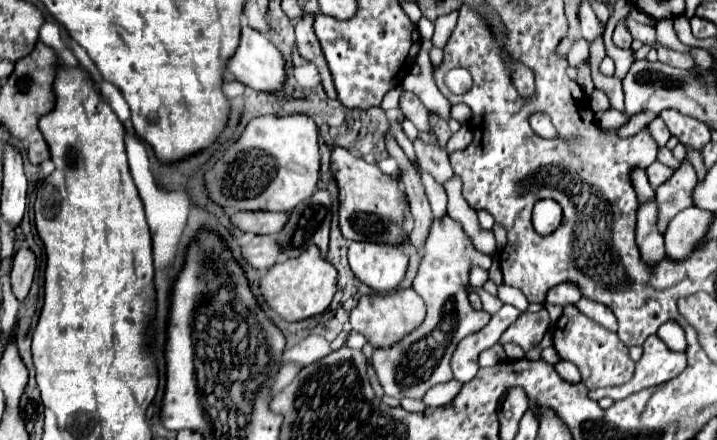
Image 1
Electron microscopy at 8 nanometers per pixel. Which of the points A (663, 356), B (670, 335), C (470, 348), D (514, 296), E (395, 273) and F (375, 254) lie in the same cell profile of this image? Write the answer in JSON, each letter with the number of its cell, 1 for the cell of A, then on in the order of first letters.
{"A":1,"B":2,"C":3,"D":4,"E":5,"F":5}

